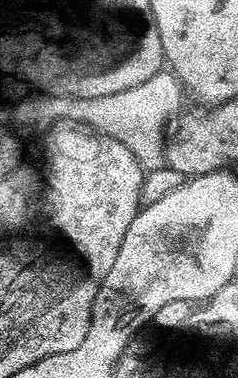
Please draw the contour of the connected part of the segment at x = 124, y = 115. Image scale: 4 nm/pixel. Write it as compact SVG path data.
M165 68L159 70L154 76L150 76L150 80L138 84L138 88L128 88L126 92L114 92L114 96L102 96L101 98L36 97L40 98L34 99L32 106L21 105L19 107L22 121L40 122L43 118L52 118L48 120L71 120L77 124L83 124L97 130L99 134L105 134L118 140L118 144L124 144L141 168L150 171L157 170L158 167L164 165L166 131L173 119L177 117L176 109L180 106L182 91L179 80L173 76L171 70Z

